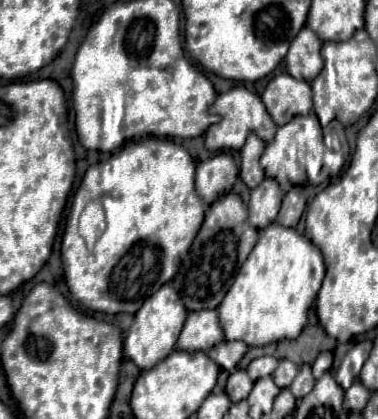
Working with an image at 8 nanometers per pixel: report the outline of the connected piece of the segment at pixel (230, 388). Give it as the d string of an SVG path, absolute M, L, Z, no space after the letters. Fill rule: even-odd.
M237 369L237 371L233 371L233 373L229 375L225 391L227 391L229 399L231 399L233 403L237 403L237 401L241 401L241 399L245 399L245 397L249 395L251 387L253 387L253 381L247 377L247 371Z

